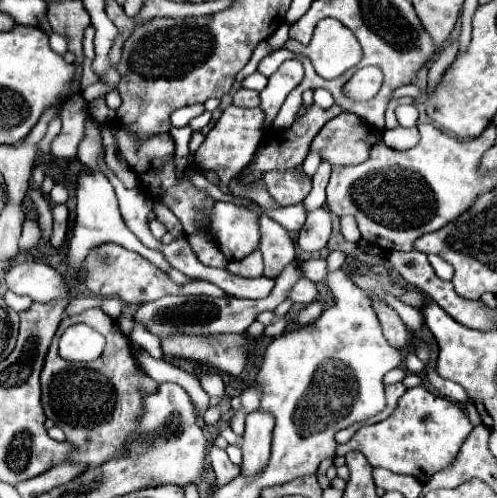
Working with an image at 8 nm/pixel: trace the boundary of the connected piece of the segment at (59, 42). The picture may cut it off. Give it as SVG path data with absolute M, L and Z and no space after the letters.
M51 33L49 36L50 47L56 53L64 55L67 52L67 41L66 38L57 33Z

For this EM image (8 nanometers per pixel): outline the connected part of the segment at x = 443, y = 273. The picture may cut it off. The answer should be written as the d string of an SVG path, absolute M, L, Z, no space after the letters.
M429 255L429 263L431 263L431 267L433 267L433 271L437 273L439 279L449 281L449 279L453 277L453 269L451 269L451 265L449 265L447 261L443 261L439 255Z

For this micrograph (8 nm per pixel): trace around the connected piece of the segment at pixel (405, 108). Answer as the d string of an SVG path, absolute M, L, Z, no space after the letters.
M399 105L395 109L395 115L397 115L397 121L399 121L401 127L417 125L417 109L415 109L415 105Z

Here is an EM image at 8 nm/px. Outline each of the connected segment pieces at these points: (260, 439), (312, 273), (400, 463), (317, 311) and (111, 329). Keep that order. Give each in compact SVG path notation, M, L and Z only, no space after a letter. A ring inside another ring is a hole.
M253 411L245 419L245 435L243 435L243 463L241 473L251 475L259 473L263 465L269 461L271 453L271 431L275 425L275 417L267 411Z
M321 257L301 261L299 263L299 269L301 269L303 277L309 279L309 281L313 281L313 283L319 283L321 277L327 275L327 271L325 271L325 259L321 259Z
M413 387L407 389L387 419L375 425L363 425L349 443L337 445L337 455L345 455L351 449L361 451L373 467L413 475L419 481L425 481L425 477L447 469L455 461L471 429L473 425L459 405L429 393L425 387Z
M313 301L313 303L309 303L301 313L299 313L299 319L297 319L297 323L299 325L307 325L307 323L311 323L311 321L315 321L319 315L321 315L321 309L323 309L323 301Z
M87 309L81 315L61 321L41 371L41 403L45 415L63 429L67 443L73 445L67 461L79 465L99 465L119 455L125 439L137 427L141 395L153 393L155 389L157 383L149 375L139 373L133 351L129 347L129 339L121 333L115 319L105 315L101 309ZM73 323L87 323L95 331L101 331L103 337L107 337L107 347L99 359L91 363L71 363L59 357L57 341L61 333Z

